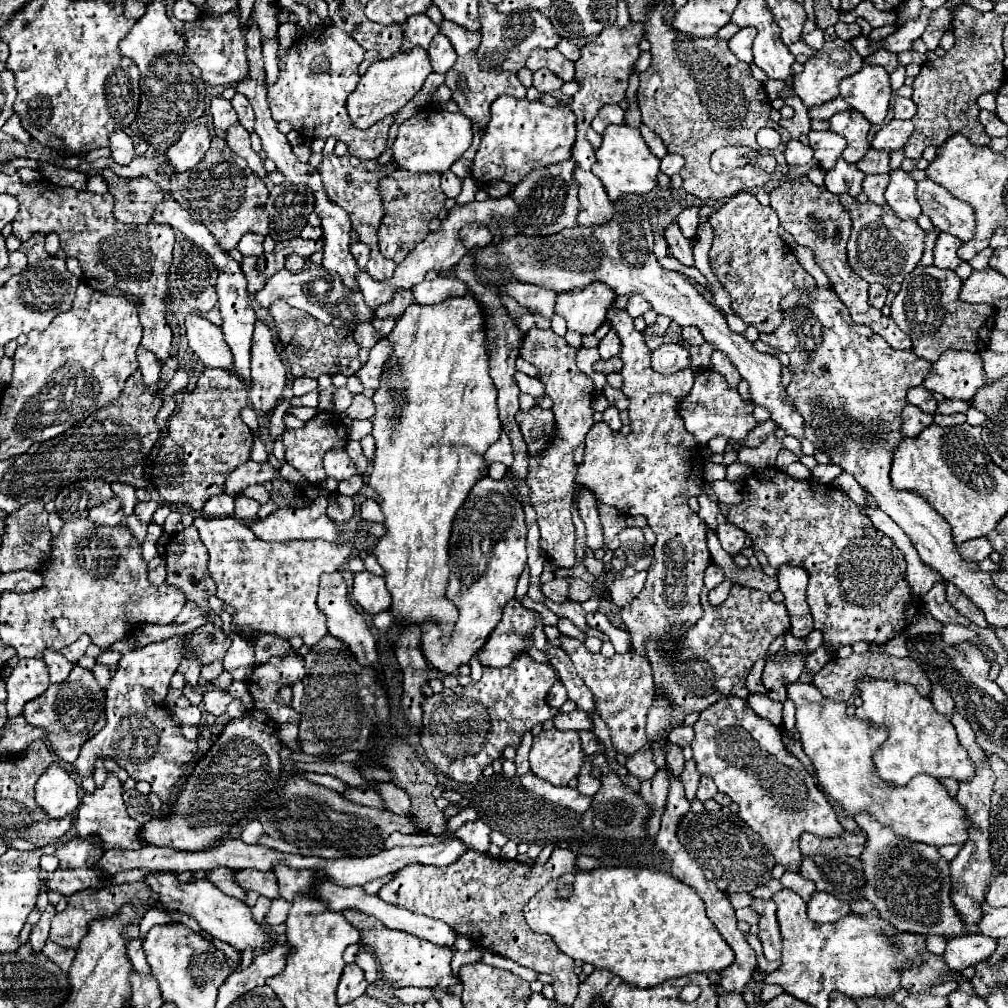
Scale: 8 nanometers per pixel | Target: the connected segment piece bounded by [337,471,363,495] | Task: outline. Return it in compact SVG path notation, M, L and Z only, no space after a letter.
M359 471L351 479L347 479L347 481L343 481L343 483L337 485L337 489L341 493L345 493L345 495L355 495L361 487L363 487L363 475Z

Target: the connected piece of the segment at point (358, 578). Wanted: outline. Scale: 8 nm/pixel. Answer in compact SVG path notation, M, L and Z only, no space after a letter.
M369 571L355 573L353 577L353 599L363 607L363 611L375 615L391 605L391 595L385 589L385 581L379 575L373 575Z

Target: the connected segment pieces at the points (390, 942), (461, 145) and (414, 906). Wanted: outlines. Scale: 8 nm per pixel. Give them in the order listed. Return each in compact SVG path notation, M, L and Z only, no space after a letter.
M349 909L343 913L349 923L355 925L361 933L361 943L373 949L375 961L379 963L379 973L383 983L387 983L393 989L399 987L437 987L437 989L451 989L459 983L459 977L451 971L451 947L441 947L431 941L419 939L415 935L403 933L403 931L391 931L381 921L375 921L375 917L363 915L355 909Z
M425 107L399 127L399 135L393 145L393 161L407 171L443 173L469 149L473 139L471 127L471 121L467 121L463 113L449 113Z
M469 849L447 867L403 867L399 873L391 875L391 881L379 889L377 897L391 905L445 921L457 935L467 935L477 945L485 947L485 951L509 957L523 967L551 975L555 999L559 1003L573 1005L579 989L579 977L573 973L573 959L563 955L549 935L533 933L523 919L523 907L527 901L543 885L565 873L579 873L577 855L571 849L555 849L543 865L521 865L519 861L491 857Z

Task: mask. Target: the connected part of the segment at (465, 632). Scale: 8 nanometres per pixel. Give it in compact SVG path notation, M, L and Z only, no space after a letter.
M489 475L483 477L469 493L465 503L461 505L455 521L453 521L453 533L451 533L451 575L449 575L449 587L447 597L459 607L459 621L455 625L455 631L445 637L433 623L421 625L421 643L423 643L423 655L425 659L439 671L449 673L457 671L459 665L469 663L473 653L481 649L491 635L491 631L497 627L503 615L503 607L507 601L515 597L517 579L523 573L527 565L527 525L525 525L525 513L519 499L507 489L507 483L503 479L491 479Z

